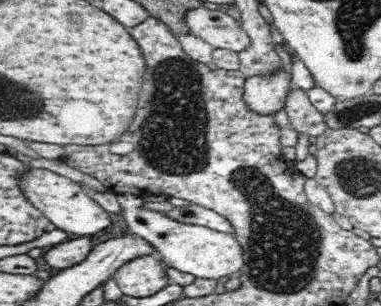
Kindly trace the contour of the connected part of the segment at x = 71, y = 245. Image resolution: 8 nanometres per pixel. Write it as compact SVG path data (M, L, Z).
M76 237L44 251L44 260L59 270L71 268L85 260L93 247L90 237Z

